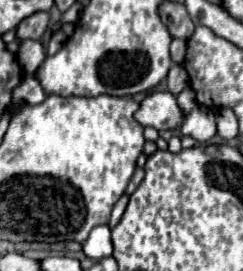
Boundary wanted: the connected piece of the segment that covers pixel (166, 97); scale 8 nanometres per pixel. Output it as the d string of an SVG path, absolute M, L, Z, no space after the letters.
M154 91L146 95L134 117L140 125L148 125L158 131L180 127L184 121L176 97L170 91Z

